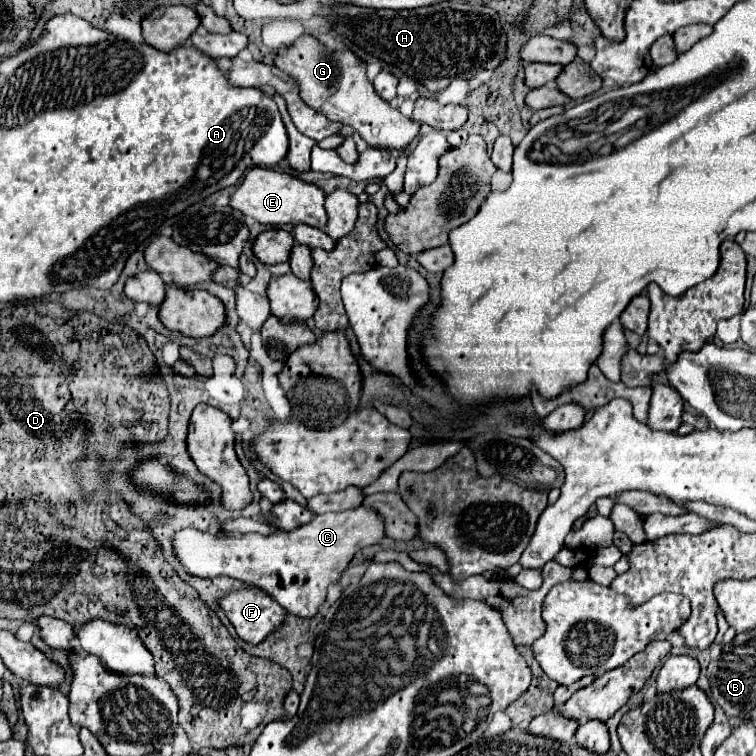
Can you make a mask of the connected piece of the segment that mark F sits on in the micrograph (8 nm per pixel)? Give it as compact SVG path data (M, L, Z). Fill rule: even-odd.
M243 588L235 594L223 596L217 600L217 606L235 626L237 636L253 646L277 632L287 618L287 610L257 588Z

